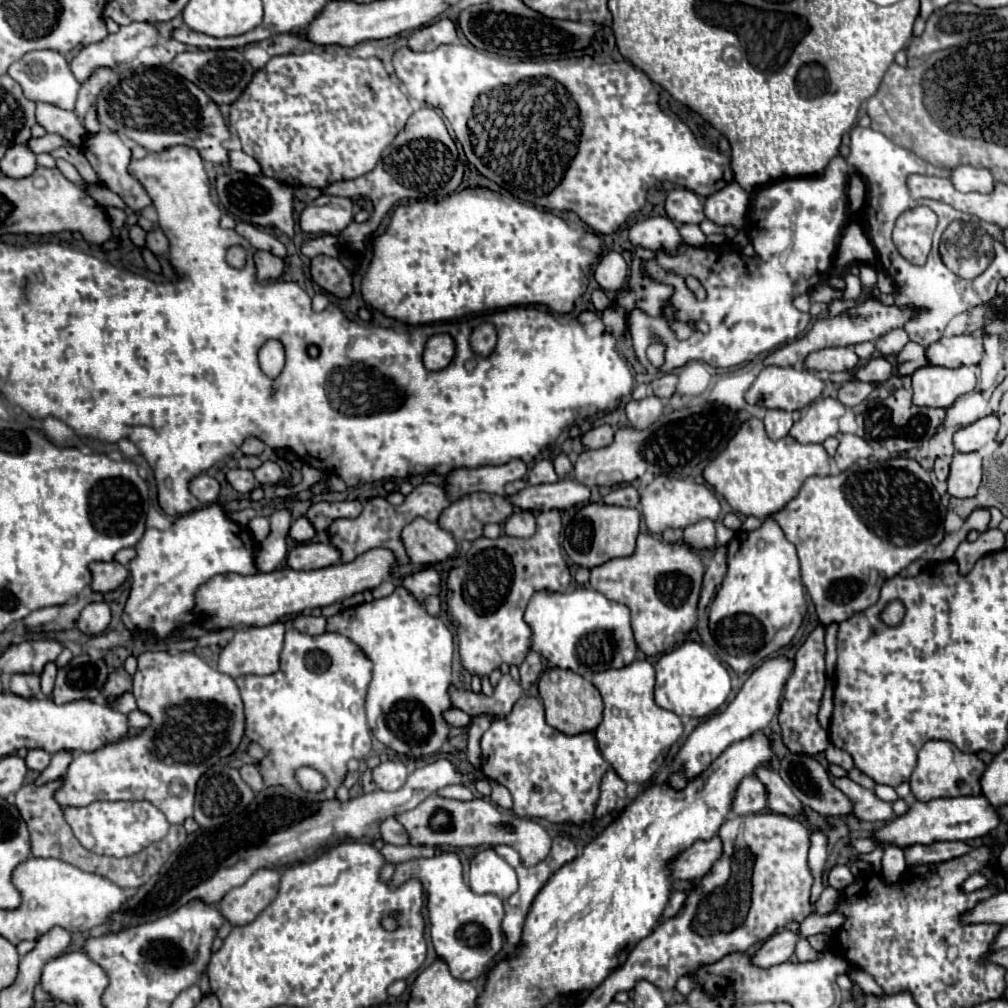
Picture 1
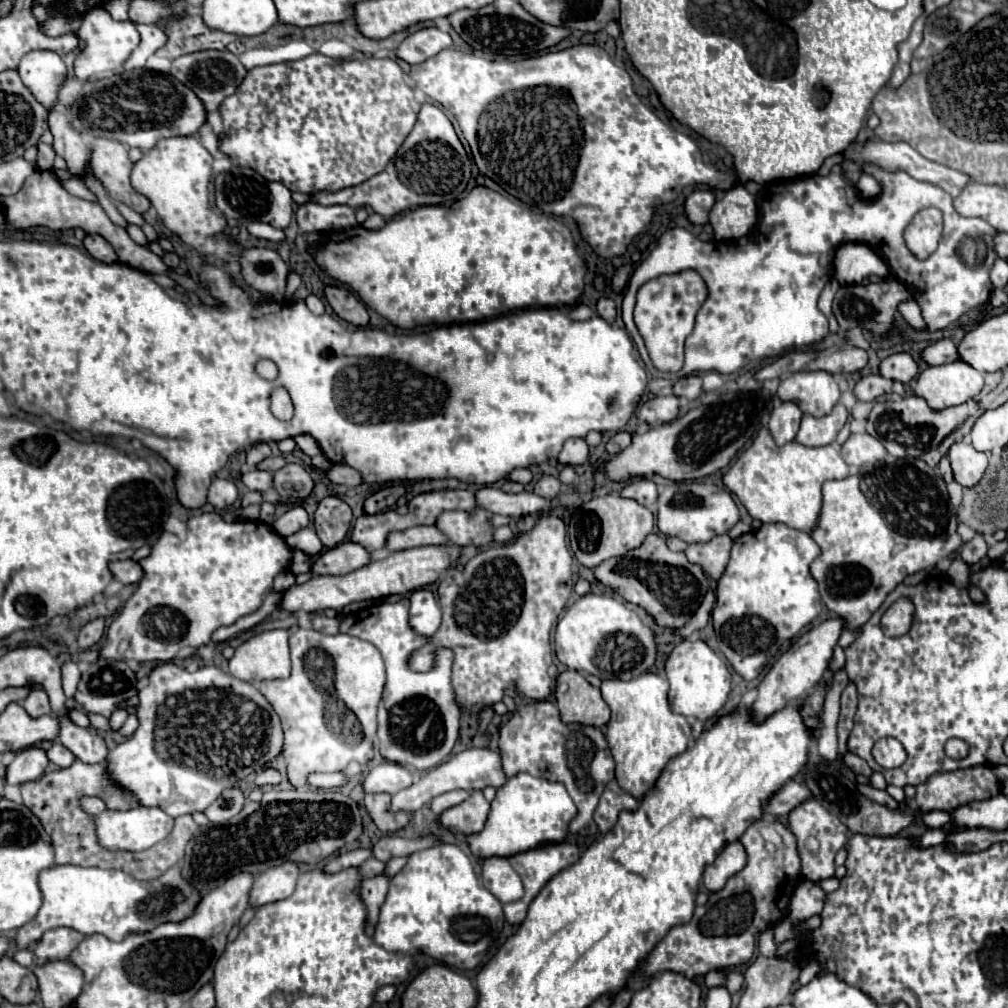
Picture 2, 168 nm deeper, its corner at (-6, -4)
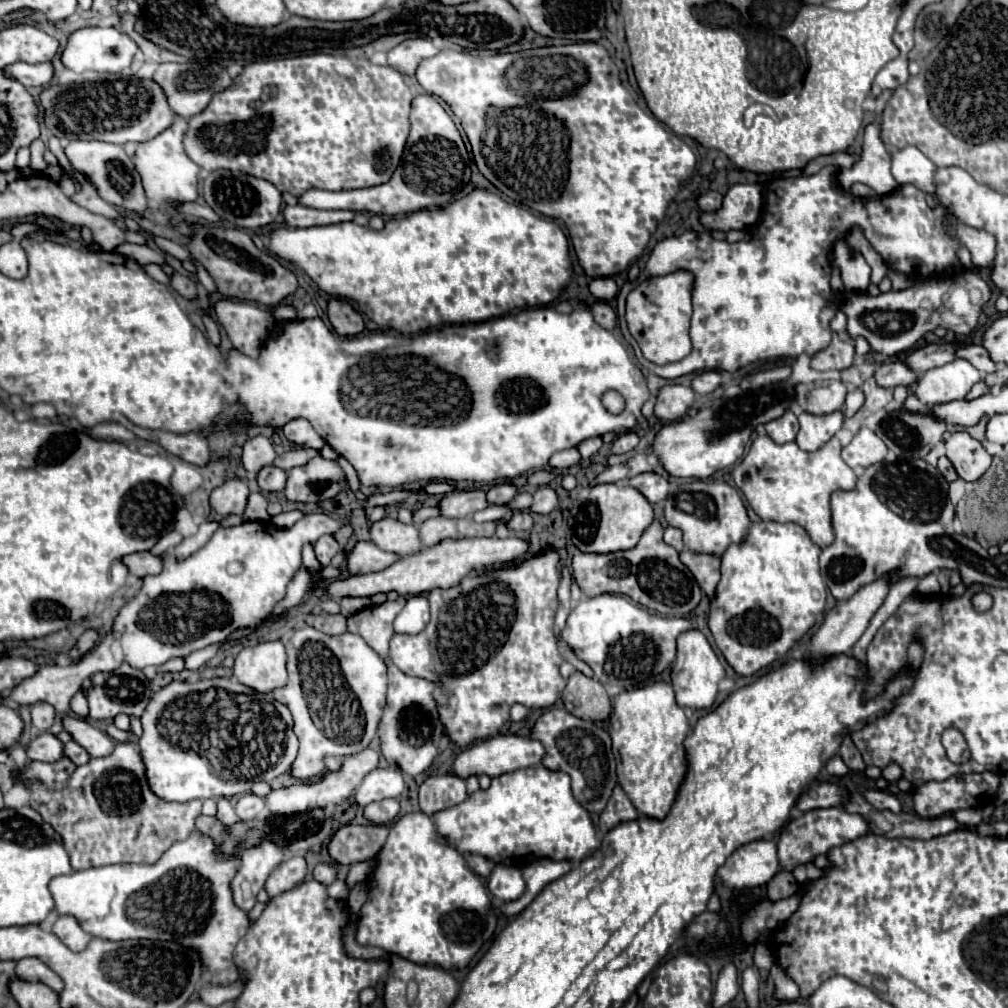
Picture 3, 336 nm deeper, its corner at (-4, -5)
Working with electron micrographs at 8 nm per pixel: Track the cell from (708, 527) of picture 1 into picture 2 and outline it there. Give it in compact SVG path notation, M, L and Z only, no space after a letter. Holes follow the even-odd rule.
M719 535L707 543L693 543L685 549L685 555L689 563L697 563L705 569L705 575L719 579L725 571L725 565L729 561L729 551L731 551L731 537L729 535Z

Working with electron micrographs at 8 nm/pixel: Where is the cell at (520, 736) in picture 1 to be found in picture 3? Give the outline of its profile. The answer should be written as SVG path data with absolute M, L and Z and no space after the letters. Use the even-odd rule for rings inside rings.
M551 706L535 722L531 740L539 740L545 746L545 756L541 764L555 772L565 772L571 778L571 790L575 800L589 812L601 812L617 784L615 758L611 752L609 734L591 720L581 720L571 716L565 708Z

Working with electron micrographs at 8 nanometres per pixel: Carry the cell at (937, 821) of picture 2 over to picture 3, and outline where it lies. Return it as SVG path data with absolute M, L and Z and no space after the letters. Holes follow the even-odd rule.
M968 808L953 812L952 816L960 823L965 825L978 825L982 822L982 809Z

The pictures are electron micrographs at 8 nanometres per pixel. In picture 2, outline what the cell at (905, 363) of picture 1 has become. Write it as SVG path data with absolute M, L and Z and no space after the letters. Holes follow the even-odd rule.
M941 339L937 341L935 345L927 347L923 351L923 359L929 363L929 365L943 365L943 363L953 363L959 359L959 353L957 353L957 345L953 343L953 339Z

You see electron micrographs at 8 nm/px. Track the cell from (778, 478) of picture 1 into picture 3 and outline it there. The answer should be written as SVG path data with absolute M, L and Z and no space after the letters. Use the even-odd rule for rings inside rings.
M757 436L753 440L753 446L749 448L747 456L733 468L731 472L735 486L743 492L749 506L761 520L775 520L775 522L793 522L807 530L811 540L819 544L821 548L833 542L833 530L831 530L831 508L829 508L829 496L833 490L851 490L857 482L855 472L841 460L841 444L837 438L831 438L823 448L815 452L803 452L795 442L787 444L775 444L769 436Z

